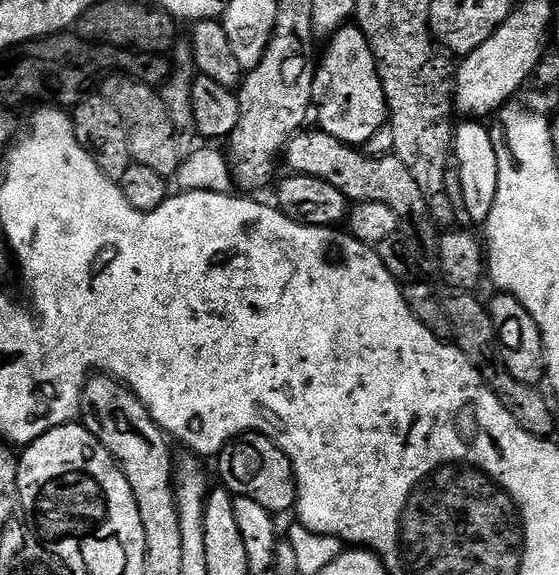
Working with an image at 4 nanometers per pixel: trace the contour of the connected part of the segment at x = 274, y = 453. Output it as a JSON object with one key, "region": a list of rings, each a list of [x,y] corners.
{"region":[[[240,434],[233,438],[221,454],[217,455],[221,485],[239,498],[256,500],[260,508],[279,516],[285,510],[293,511],[298,500],[298,484],[294,480],[294,466],[289,456],[268,436]]]}

